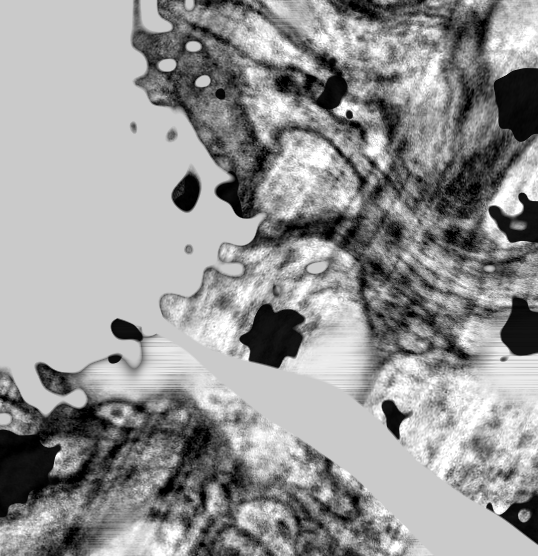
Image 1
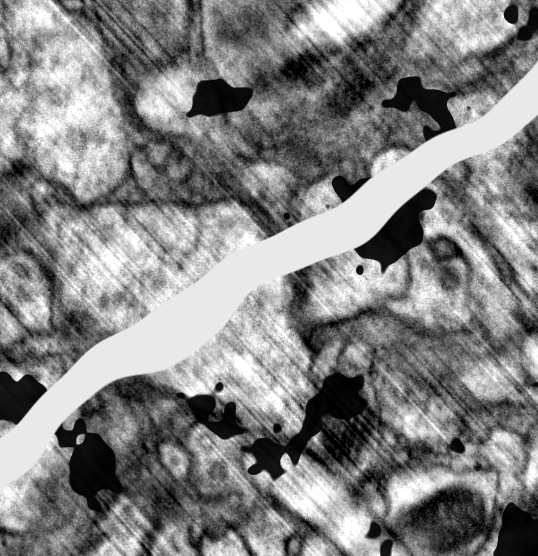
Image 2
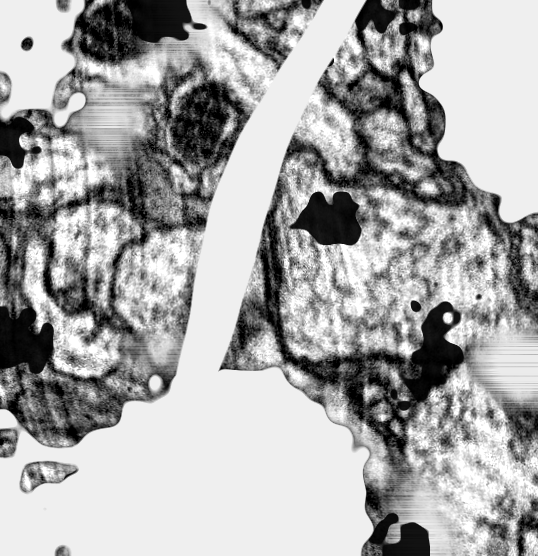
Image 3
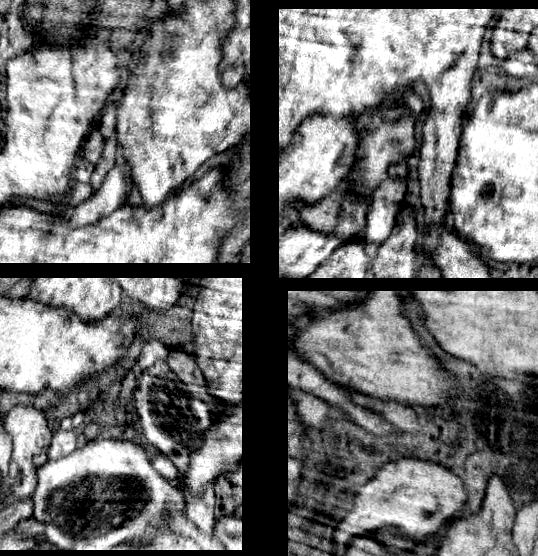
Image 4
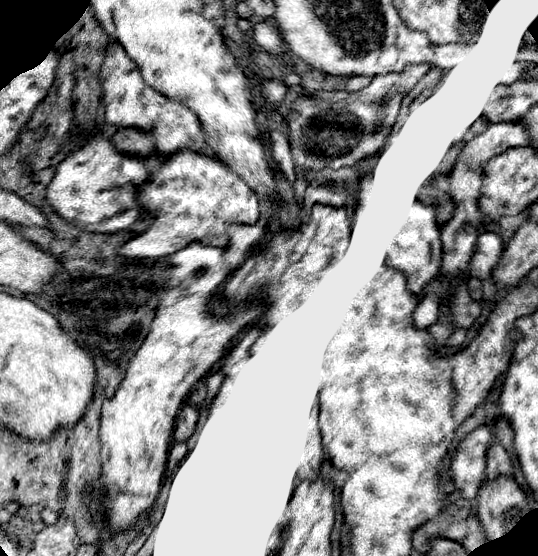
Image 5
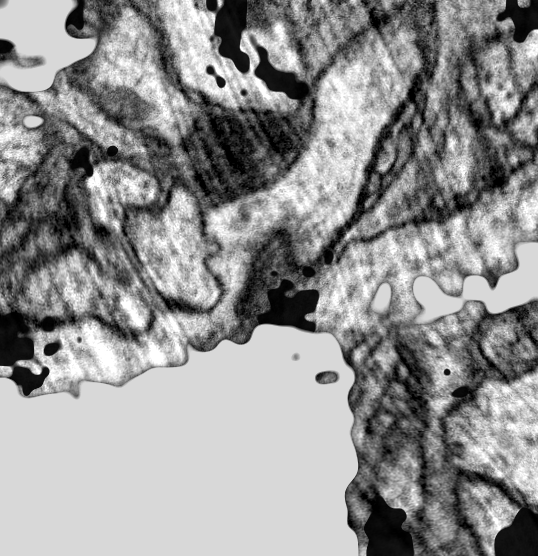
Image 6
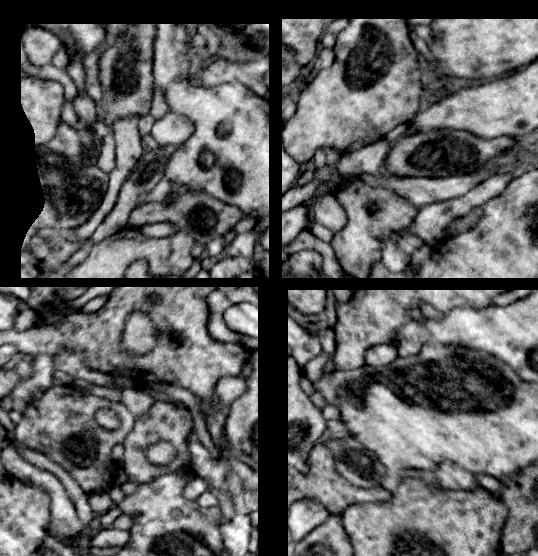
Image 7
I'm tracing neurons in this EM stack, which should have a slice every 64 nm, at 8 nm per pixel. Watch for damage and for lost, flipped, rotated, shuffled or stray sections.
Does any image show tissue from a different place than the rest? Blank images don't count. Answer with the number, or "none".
7

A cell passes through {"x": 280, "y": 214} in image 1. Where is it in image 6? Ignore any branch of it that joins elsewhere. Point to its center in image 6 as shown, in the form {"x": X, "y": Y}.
{"x": 168, "y": 252}

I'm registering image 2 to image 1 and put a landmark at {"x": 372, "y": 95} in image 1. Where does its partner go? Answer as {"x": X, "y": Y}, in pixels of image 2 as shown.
{"x": 451, "y": 193}

